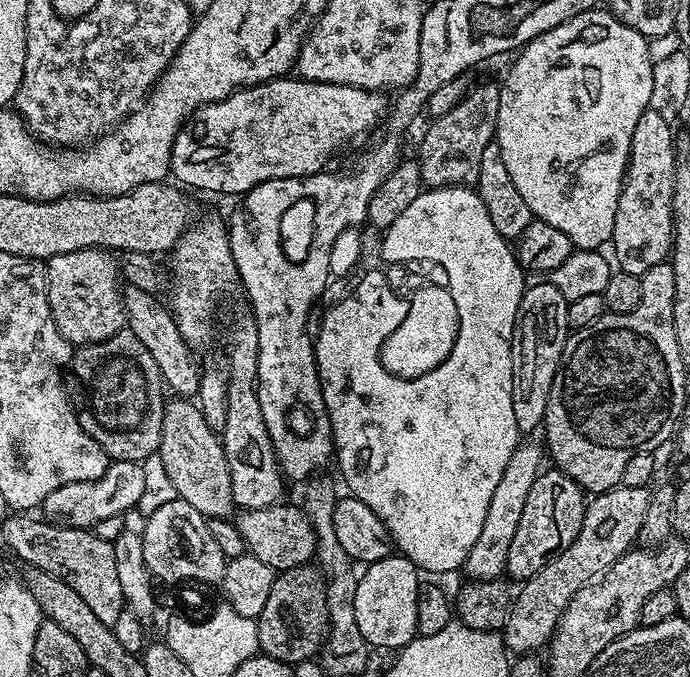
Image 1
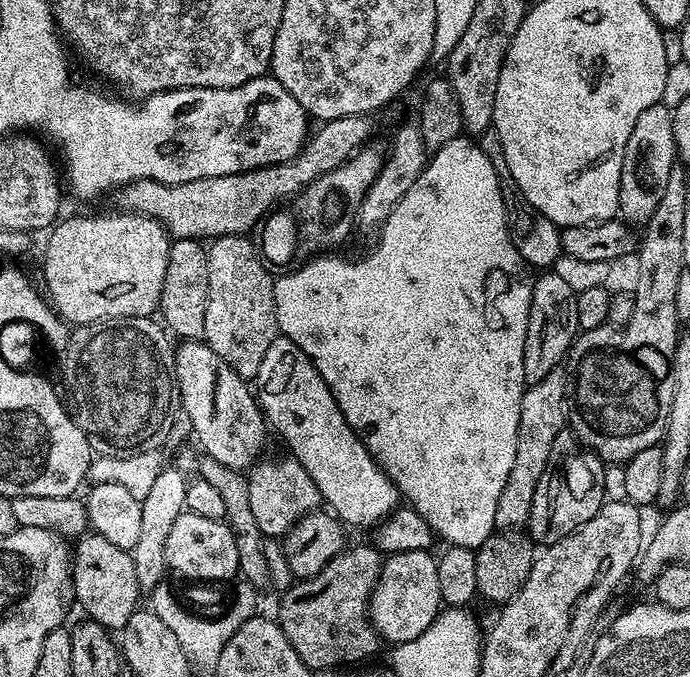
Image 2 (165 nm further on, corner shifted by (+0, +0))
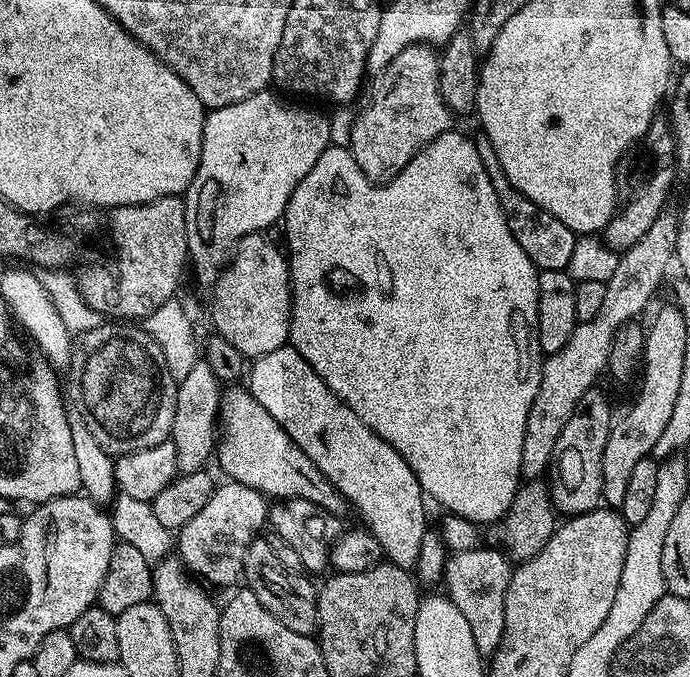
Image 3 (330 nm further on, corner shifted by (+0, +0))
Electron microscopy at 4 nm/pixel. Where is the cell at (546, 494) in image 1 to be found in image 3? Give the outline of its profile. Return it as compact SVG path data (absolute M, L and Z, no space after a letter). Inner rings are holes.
M599 390L585 394L578 402L574 414L570 414L570 422L566 422L558 438L559 451L554 457L556 481L551 481L550 484L552 507L557 513L571 518L601 507L603 501L602 452L606 447L609 427L613 420L612 408Z

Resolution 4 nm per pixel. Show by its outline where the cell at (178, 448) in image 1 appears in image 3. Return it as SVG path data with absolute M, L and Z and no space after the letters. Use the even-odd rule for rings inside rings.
M257 538L246 550L242 580L247 591L252 592L258 598L258 602L262 602L262 606L266 606L266 610L270 610L270 614L274 614L274 618L278 618L278 622L286 626L286 630L315 637L320 627L316 601L318 588L307 579L311 580L307 575L291 572L286 570L286 566L282 566L278 554L274 554L271 539Z

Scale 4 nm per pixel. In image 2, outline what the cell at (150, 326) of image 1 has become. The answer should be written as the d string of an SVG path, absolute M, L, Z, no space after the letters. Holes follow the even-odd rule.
M184 340L183 342L177 343L174 348L176 354L176 362L174 365L174 384L178 389L178 400L184 403L184 412L188 415L188 420L192 423L192 428L196 431L196 440L198 443L204 447L202 450L204 456L209 456L214 458L218 462L222 462L222 466L227 468L234 468L237 470L248 470L251 469L252 465L256 463L257 460L261 459L262 453L260 452L264 448L264 428L266 432L266 421L264 418L263 411L258 403L257 397L254 395L253 389L250 387L249 381L243 380L235 370L230 367L226 362L222 362L214 354L214 350L210 345L204 343L201 340Z

